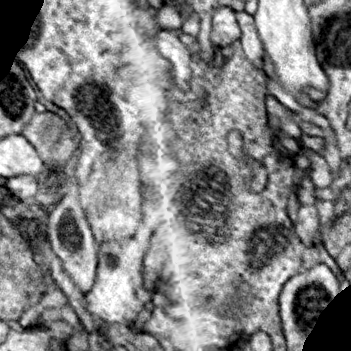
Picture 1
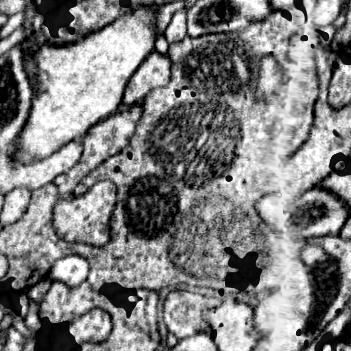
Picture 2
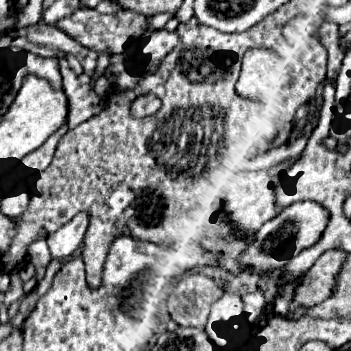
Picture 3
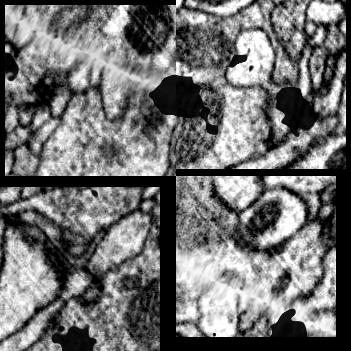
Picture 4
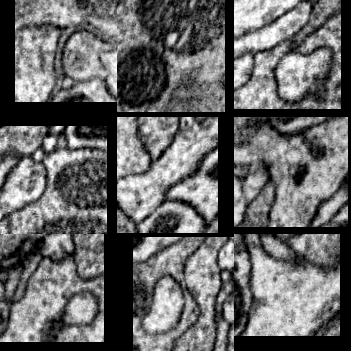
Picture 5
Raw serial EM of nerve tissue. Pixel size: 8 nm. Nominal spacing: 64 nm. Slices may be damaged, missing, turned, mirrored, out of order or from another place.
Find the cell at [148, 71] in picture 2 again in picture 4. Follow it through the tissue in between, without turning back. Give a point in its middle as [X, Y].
[125, 240]

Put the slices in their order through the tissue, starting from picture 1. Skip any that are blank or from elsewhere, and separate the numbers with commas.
1, 3, 4, 5, 2

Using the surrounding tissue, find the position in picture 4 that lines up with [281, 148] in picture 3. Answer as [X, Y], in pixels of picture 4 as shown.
[262, 145]

